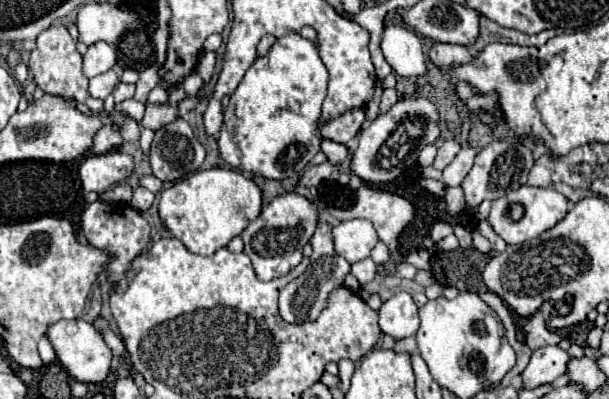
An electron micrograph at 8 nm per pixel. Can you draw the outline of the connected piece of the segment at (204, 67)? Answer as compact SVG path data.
M206 51L199 58L196 66L196 72L201 76L203 81L209 82L215 71L216 54L215 52Z

